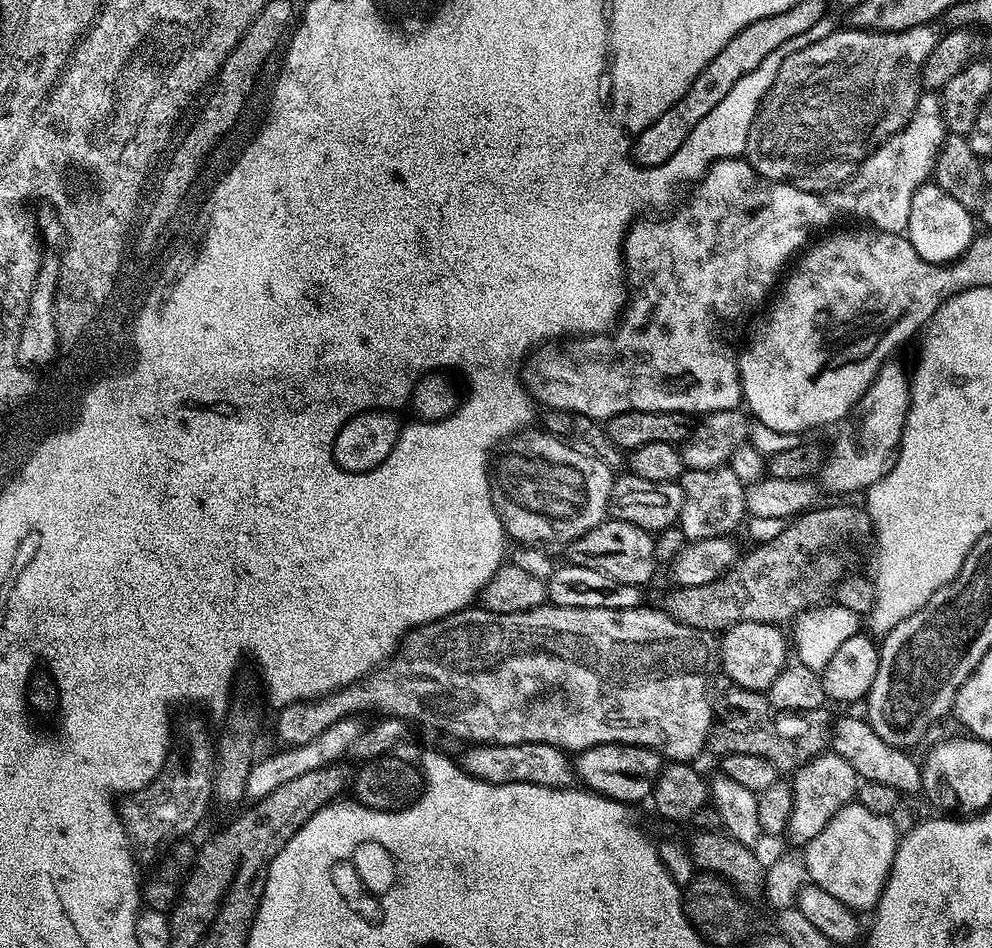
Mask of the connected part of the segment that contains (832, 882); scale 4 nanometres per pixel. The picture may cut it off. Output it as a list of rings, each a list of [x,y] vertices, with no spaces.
[[[858,802],[848,804],[814,839],[808,841],[803,849],[802,863],[806,876],[826,894],[834,894],[847,908],[864,914],[864,911],[875,909],[884,892],[884,884],[888,880],[888,871],[892,868],[892,860],[896,856],[898,833],[891,819],[882,814],[866,810]]]

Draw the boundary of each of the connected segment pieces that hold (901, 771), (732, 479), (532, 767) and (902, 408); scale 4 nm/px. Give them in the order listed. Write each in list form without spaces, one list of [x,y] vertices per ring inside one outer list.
[[[844,716],[831,725],[830,748],[833,753],[846,762],[856,771],[861,781],[882,782],[886,786],[894,786],[901,794],[916,794],[921,791],[921,765],[911,760],[909,753],[903,748],[895,748],[882,740],[872,729],[867,719],[859,720],[856,716]]]
[[[731,466],[708,470],[687,469],[681,475],[679,485],[684,490],[684,505],[680,511],[679,528],[689,541],[714,538],[735,533],[735,528],[746,516],[744,494],[746,485],[734,474]]]
[[[472,742],[465,748],[468,749],[465,750],[464,757],[459,757],[458,763],[476,780],[486,780],[491,784],[537,784],[547,788],[567,788],[574,780],[574,764],[569,753],[565,749],[550,746],[546,742],[526,742],[525,744]]]
[[[895,362],[885,364],[852,409],[850,419],[843,425],[844,433],[837,438],[832,452],[830,448],[827,453],[823,467],[818,473],[818,484],[823,491],[825,488],[828,492],[841,494],[868,490],[879,485],[876,483],[887,472],[889,475],[893,471],[909,399],[910,380],[906,372],[904,376],[903,370]]]

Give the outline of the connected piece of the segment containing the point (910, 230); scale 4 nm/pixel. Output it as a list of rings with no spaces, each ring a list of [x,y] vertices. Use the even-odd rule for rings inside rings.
[[[925,182],[910,202],[906,238],[923,260],[931,264],[951,264],[972,245],[972,216],[969,209],[954,202],[954,198],[950,198],[950,194],[943,192],[935,182]]]

